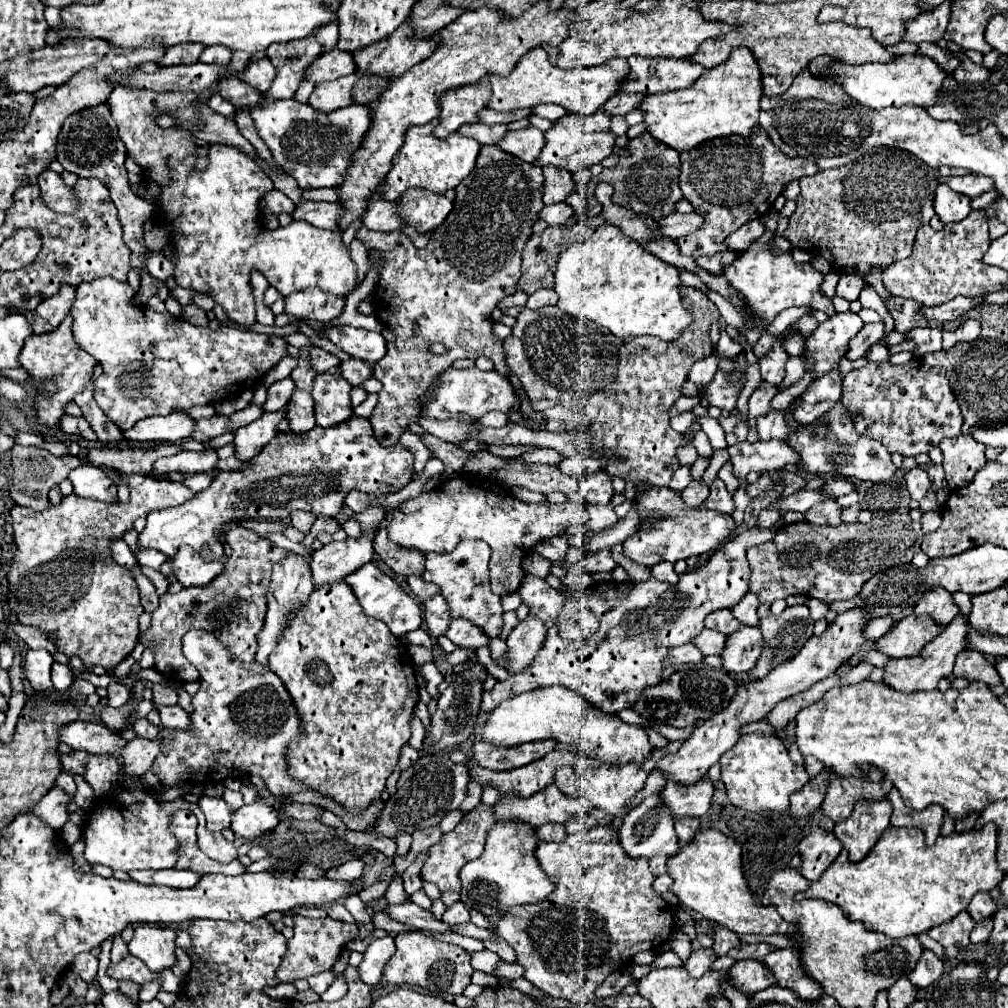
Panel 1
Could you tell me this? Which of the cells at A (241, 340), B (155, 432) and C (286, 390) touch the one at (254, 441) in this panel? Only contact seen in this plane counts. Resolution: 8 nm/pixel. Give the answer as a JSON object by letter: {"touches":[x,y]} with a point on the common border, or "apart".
{"A":"apart","B":"apart","C":{"touches":[273,411]}}

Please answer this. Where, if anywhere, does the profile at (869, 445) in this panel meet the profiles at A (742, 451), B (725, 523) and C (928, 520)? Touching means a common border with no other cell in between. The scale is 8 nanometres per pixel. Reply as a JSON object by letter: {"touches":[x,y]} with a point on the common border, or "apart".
{"A":{"touches":[794,450]},"B":"apart","C":"apart"}

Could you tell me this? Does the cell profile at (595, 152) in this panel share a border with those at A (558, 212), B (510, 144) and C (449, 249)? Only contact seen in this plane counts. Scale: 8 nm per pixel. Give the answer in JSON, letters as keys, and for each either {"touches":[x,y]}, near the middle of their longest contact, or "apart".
{"A":"apart","B":{"touches":[541,148]},"C":{"touches":[535,165]}}

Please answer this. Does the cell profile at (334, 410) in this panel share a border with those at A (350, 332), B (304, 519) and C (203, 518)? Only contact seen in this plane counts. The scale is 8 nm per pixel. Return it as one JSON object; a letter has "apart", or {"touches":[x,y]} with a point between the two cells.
{"A":"apart","B":"apart","C":{"touches":[334,425]}}

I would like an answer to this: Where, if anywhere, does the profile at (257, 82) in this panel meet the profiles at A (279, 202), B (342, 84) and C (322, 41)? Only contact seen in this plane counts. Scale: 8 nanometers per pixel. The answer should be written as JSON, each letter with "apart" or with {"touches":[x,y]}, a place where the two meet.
{"A":"apart","B":"apart","C":{"touches":[274,68]}}

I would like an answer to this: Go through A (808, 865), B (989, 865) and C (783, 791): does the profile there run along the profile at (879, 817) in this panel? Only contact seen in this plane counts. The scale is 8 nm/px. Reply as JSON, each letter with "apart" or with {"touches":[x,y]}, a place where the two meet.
{"A":{"touches":[838,839]},"B":{"touches":[868,851]},"C":"apart"}

